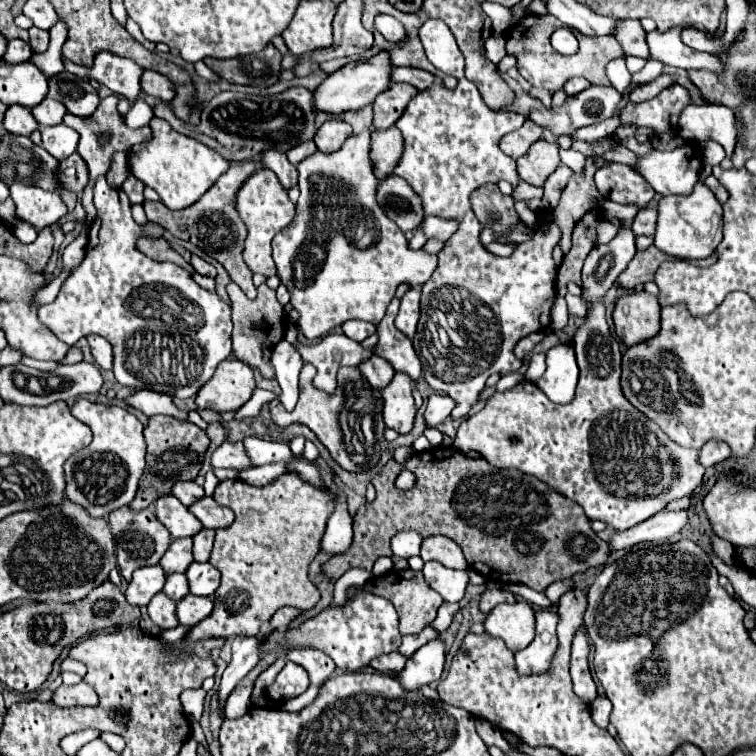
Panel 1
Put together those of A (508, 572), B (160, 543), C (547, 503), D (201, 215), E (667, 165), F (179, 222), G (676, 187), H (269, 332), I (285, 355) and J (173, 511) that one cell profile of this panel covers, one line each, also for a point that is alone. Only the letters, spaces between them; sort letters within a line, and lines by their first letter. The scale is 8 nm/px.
A C
B
D F
E G
H
I
J

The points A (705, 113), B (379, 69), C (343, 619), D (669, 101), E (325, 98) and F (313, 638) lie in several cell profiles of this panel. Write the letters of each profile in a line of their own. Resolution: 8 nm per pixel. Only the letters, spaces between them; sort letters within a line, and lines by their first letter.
A
B E
C F
D

